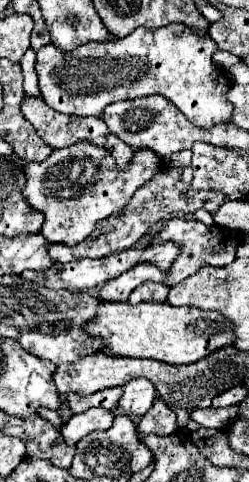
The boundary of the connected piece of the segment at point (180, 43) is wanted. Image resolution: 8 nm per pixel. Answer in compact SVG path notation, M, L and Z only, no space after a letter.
M173 24L157 30L137 28L127 38L113 38L105 44L89 42L73 52L61 52L47 44L37 52L35 72L43 100L57 112L69 116L101 116L105 106L151 94L161 94L173 102L195 126L211 128L219 122L229 122L233 106L227 100L231 82L221 78L213 64L215 42L209 36L199 36L183 24Z

